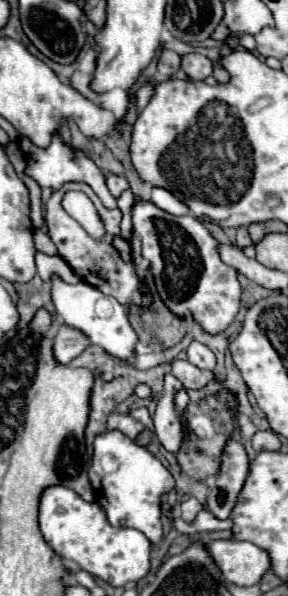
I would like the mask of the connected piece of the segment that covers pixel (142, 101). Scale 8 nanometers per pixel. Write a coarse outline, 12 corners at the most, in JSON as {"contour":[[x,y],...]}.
{"contour":[[148,82],[136,92],[138,110],[154,96],[154,82]]}

